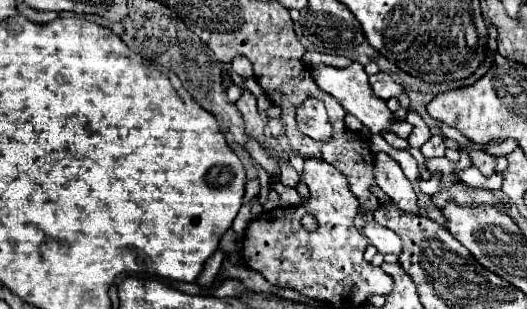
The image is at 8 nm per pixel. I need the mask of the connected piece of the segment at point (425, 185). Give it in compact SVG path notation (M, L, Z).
M432 174L430 180L420 180L418 186L420 186L420 192L424 192L428 196L436 194L440 190L440 174Z

